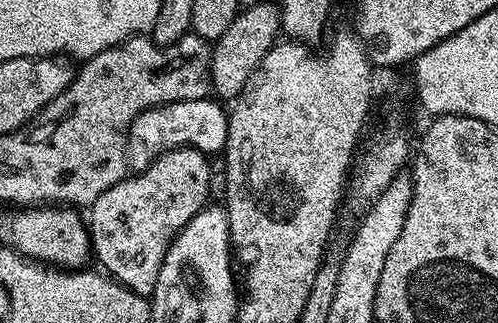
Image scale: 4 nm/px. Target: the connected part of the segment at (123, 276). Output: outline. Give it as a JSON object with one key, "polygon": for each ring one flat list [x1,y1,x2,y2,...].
{"polygon":[[168,149,137,171,141,173,134,172,126,176,125,180,115,183,115,187,107,187,107,191,103,191,103,195,99,195,99,199,95,199,95,203,88,206,91,253,108,276,135,291,140,297,152,298,153,288,159,279,159,267,167,255,169,244,177,238,177,232,205,208,210,200,209,161,210,158,198,149]]}

